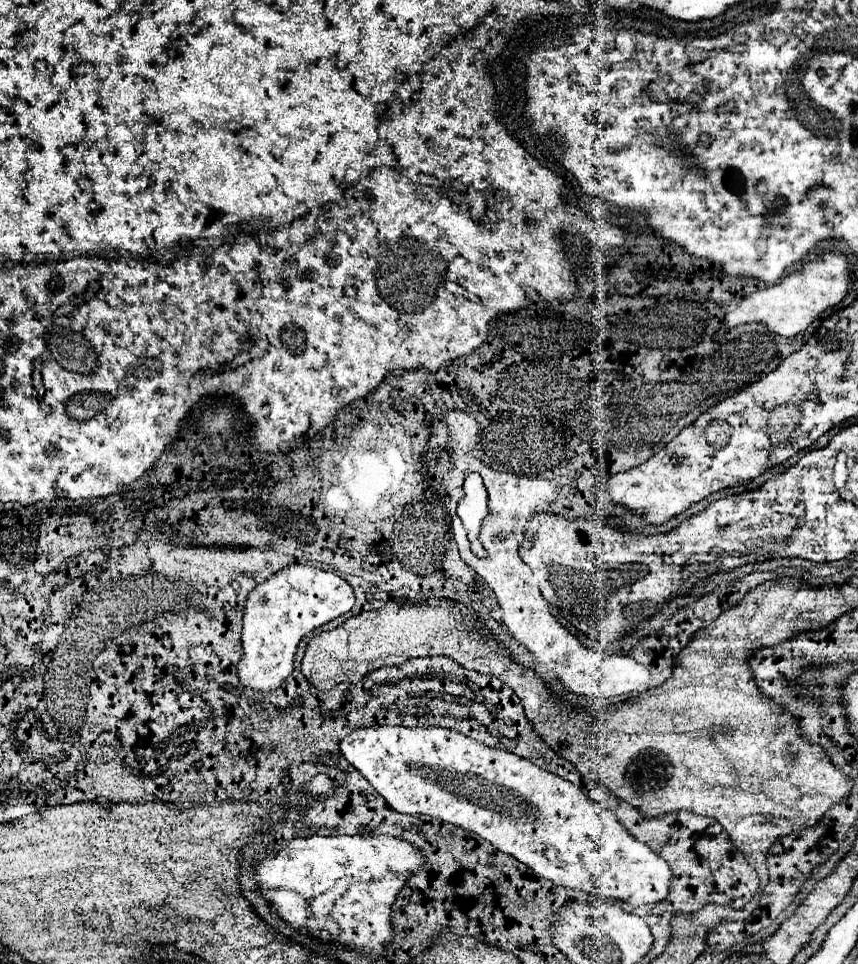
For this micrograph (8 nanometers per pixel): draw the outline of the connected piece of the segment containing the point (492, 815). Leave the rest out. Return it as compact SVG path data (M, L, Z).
M372 725L372 727L360 727L360 729L354 729L346 739L340 741L340 751L344 755L344 759L356 767L364 777L366 781L386 799L388 807L392 807L394 811L398 813L406 813L406 815L428 815L428 817L434 817L434 819L440 819L444 823L452 823L452 825L458 825L458 827L464 827L468 831L474 831L478 833L482 839L490 841L498 851L502 853L508 853L508 855L514 855L514 859L518 859L520 863L528 865L530 869L536 871L536 875L552 881L554 885L562 885L562 887L570 887L570 889L578 889L578 891L586 891L594 897L600 897L600 899L618 899L618 901L626 901L630 905L646 905L646 903L660 903L668 897L668 891L670 891L670 879L672 879L672 869L668 867L668 863L656 855L648 845L640 843L638 839L634 839L620 823L618 819L614 817L614 813L610 809L606 809L604 805L588 799L580 787L576 787L574 783L562 779L562 777L556 777L540 767L536 767L534 763L530 763L528 759L522 759L518 755L512 755L508 751L500 751L500 749L492 749L492 747L484 747L480 741L474 741L470 737L464 737L462 733L458 731L452 731L452 729L444 729L444 727L404 727L404 729L392 729L392 727L380 727L380 725Z

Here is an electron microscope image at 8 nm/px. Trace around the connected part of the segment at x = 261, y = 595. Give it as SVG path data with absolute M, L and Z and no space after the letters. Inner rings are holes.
M294 563L272 575L248 595L244 607L242 657L238 661L240 683L258 693L276 691L280 683L284 683L286 673L292 673L294 669L292 663L300 639L314 631L314 627L346 615L352 607L352 587L336 573ZM264 599L266 603L262 603Z

